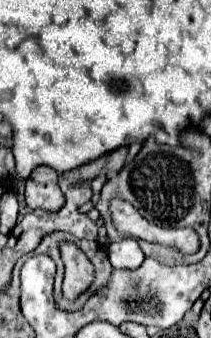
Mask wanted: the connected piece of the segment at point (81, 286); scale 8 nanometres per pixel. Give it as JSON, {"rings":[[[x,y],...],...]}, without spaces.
{"rings":[[[62,242],[60,254],[66,264],[66,278],[63,280],[62,292],[68,300],[78,298],[94,282],[94,266],[86,256],[76,248],[74,242]]]}

